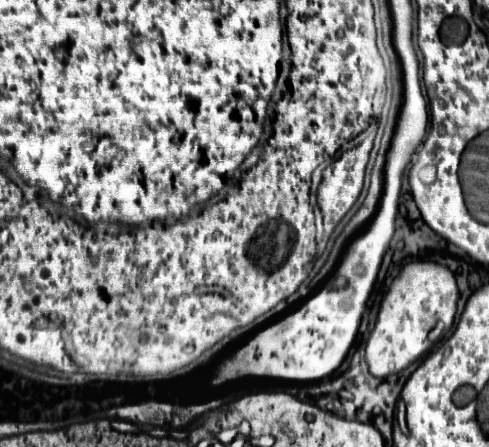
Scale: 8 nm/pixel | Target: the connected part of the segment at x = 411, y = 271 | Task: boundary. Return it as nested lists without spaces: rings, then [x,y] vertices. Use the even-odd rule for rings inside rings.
[[[414,258],[409,260],[402,268],[402,272],[394,278],[388,294],[384,296],[382,300],[382,306],[380,306],[380,312],[378,312],[378,320],[376,320],[376,326],[368,338],[368,344],[366,344],[366,362],[368,362],[368,368],[374,376],[390,376],[390,374],[396,374],[396,372],[402,372],[404,368],[408,368],[416,358],[420,358],[422,354],[426,354],[434,342],[428,340],[428,334],[436,328],[436,324],[442,322],[442,328],[444,330],[450,330],[452,324],[454,324],[454,316],[457,312],[458,302],[458,286],[454,274],[440,266],[440,264],[434,264],[432,261],[422,260]]]

